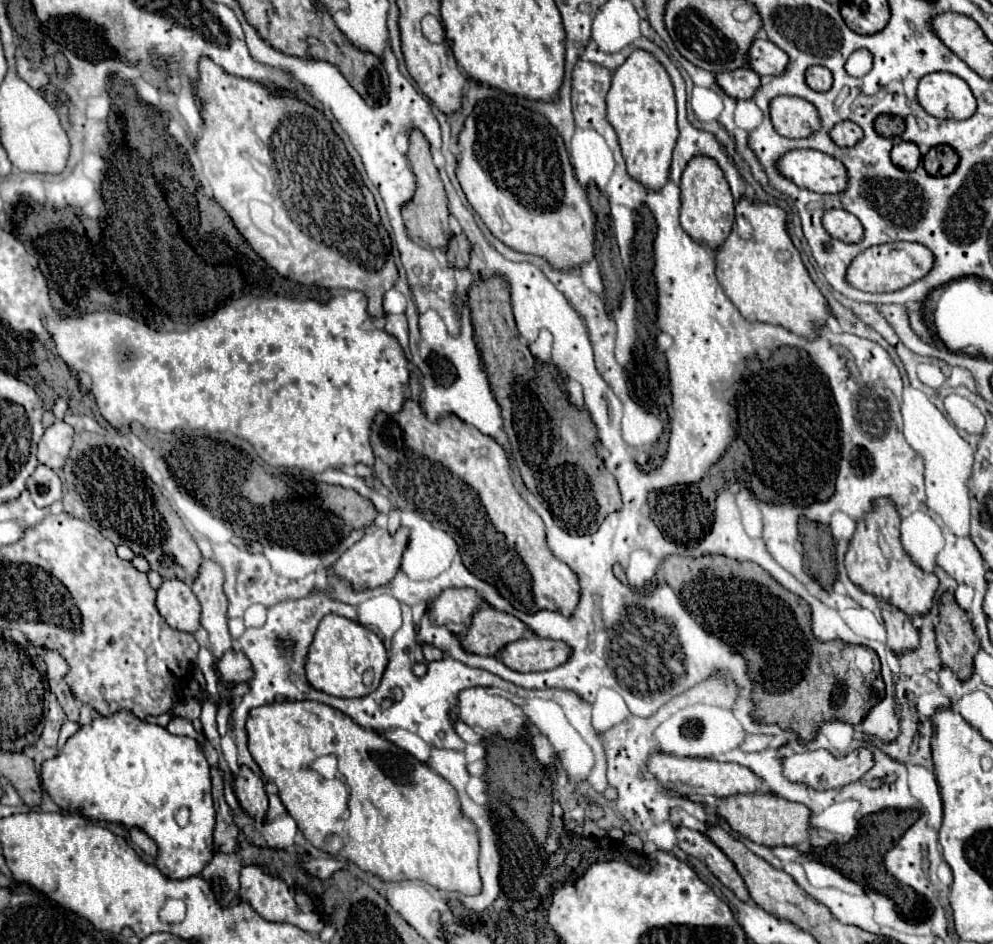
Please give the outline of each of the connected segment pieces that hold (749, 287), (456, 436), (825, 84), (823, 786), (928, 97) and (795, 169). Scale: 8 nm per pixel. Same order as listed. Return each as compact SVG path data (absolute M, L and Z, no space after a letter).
M747 198L737 202L735 212L753 226L753 240L741 240L733 228L725 244L715 252L717 280L729 300L749 322L775 324L807 340L819 338L831 310L819 288L813 284L787 234L785 212L773 204L751 202Z
M407 400L403 410L389 416L379 412L373 422L371 446L375 452L375 476L393 492L399 508L413 508L433 526L451 530L459 542L465 568L477 578L489 582L499 590L513 608L535 614L539 610L561 612L573 616L579 604L581 588L577 574L553 556L545 540L545 524L541 516L521 498L511 480L507 452L489 436L481 434L475 426L465 424L457 416L439 422L429 422L419 402Z
M809 66L805 72L805 82L809 88L817 92L825 92L833 84L833 74L823 66Z
M859 748L841 758L831 756L827 750L807 750L783 760L783 776L789 782L799 782L813 790L831 790L831 788L841 788L851 782L857 782L869 770L869 764L873 764L873 758L867 748Z
M933 72L919 80L917 100L921 108L935 118L965 120L977 110L971 88L959 76Z
M789 150L777 160L777 170L799 188L811 192L837 194L845 190L845 166L817 150Z

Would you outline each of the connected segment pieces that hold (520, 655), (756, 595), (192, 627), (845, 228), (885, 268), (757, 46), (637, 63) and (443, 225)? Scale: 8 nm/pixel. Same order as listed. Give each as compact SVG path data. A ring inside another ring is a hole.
M528 636L523 640L509 642L501 652L499 660L515 672L537 672L561 666L569 656L569 648L555 640L541 640Z
M671 556L661 566L657 578L661 584L667 584L675 590L677 598L697 620L697 624L701 624L715 638L727 642L747 660L747 674L753 682L753 718L757 722L777 724L783 730L793 730L801 742L809 742L815 738L819 724L829 720L843 720L855 726L863 722L869 710L883 700L885 684L881 670L863 674L855 662L857 646L841 644L841 640L835 640L833 644L821 644L813 640L809 628L809 604L791 592L785 592L785 588L781 588L781 584L777 584L761 566L753 562L725 560L725 556L703 556L697 560L681 560Z
M165 580L157 592L157 610L165 622L179 630L195 634L199 630L201 606L191 588L181 580Z
M831 208L823 214L823 228L841 242L857 242L863 236L861 222L843 208Z
M889 242L871 246L857 254L847 268L847 282L863 292L895 292L921 280L929 268L933 268L933 254L925 246L911 242Z
M753 40L749 52L747 52L749 68L759 76L777 76L785 70L785 64L789 62L789 56L781 52L775 44L769 44L769 40Z
M635 50L623 66L613 72L611 90L607 94L607 120L613 126L623 158L627 162L627 174L643 184L649 190L661 190L669 178L671 168L671 154L679 136L677 130L677 110L675 110L675 94L665 68L645 50Z
M411 132L411 136L409 136L409 162L411 162L411 168L413 168L415 178L417 178L417 192L415 192L413 204L409 204L409 208L405 208L407 234L411 238L419 238L429 248L447 250L449 238L453 236L453 230L449 228L447 192L445 192L445 186L443 186L443 182L439 178L439 172L437 172L435 164L433 164L429 144L427 144L427 140L425 140L425 136L421 132Z

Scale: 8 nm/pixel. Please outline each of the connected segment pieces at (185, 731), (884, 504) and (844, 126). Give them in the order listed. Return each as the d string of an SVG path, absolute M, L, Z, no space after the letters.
M173 716L171 722L167 724L167 730L171 734L179 734L179 736L189 736L189 738L199 738L199 732L193 728L193 724L187 720L187 718L181 718L181 716Z
M877 500L875 510L869 512L865 520L857 522L855 536L845 556L845 568L849 580L855 586L859 586L867 594L873 594L881 602L899 608L909 618L927 614L933 606L933 598L939 588L937 576L921 572L921 568L917 568L913 560L905 554L899 540L899 514L891 500Z
M845 120L845 122L837 122L831 128L829 136L837 146L845 148L845 146L853 146L853 144L857 144L857 140L861 140L861 128L857 128L857 124Z

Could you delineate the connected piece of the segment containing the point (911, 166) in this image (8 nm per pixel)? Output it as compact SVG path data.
M897 142L893 148L891 148L891 162L901 168L901 170L915 170L921 162L921 154L919 154L919 148L913 144L913 142Z

